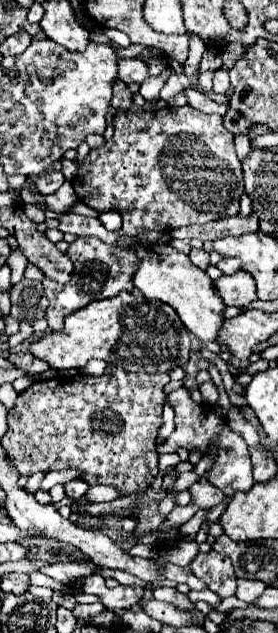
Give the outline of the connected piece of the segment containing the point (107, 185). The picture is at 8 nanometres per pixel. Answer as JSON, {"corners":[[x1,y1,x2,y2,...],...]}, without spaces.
{"corners":[[166,106,154,112,136,114,132,110,114,118,114,136,96,150,90,150,78,176,72,180,74,190,86,206,96,212,116,210,124,220,124,234,136,236,144,230,168,232,190,224,208,224,240,212,244,180,240,160,234,150,234,136,224,128,222,116,202,114,190,106]]}

